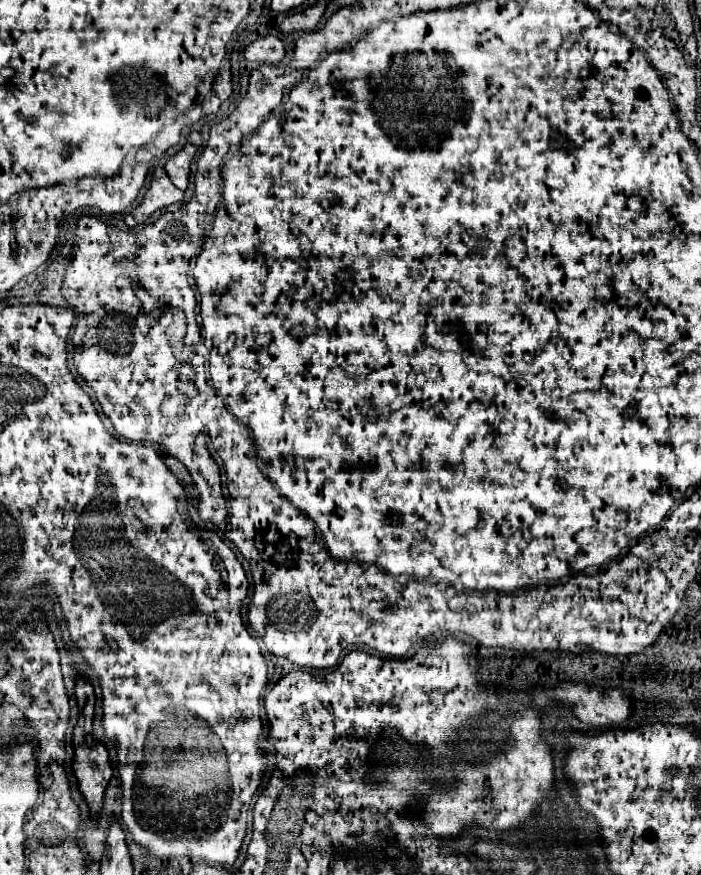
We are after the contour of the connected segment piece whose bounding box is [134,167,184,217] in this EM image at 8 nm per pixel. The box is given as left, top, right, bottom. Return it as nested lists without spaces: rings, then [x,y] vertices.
[[[158,167],[158,169],[154,169],[150,187],[148,187],[142,203],[136,207],[134,215],[150,217],[158,209],[164,209],[164,207],[170,207],[170,205],[180,203],[182,197],[184,197],[184,193],[180,189],[176,189],[172,185],[172,181],[168,179],[166,171],[162,167]]]

